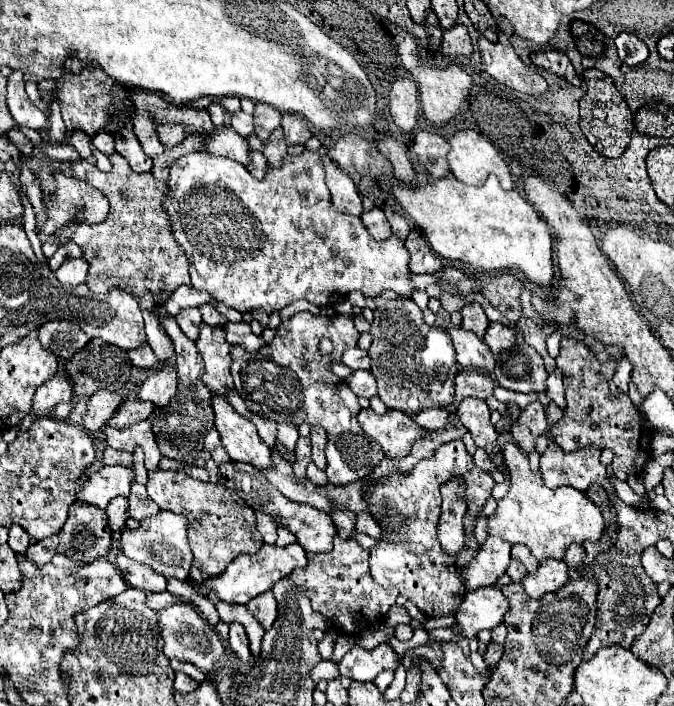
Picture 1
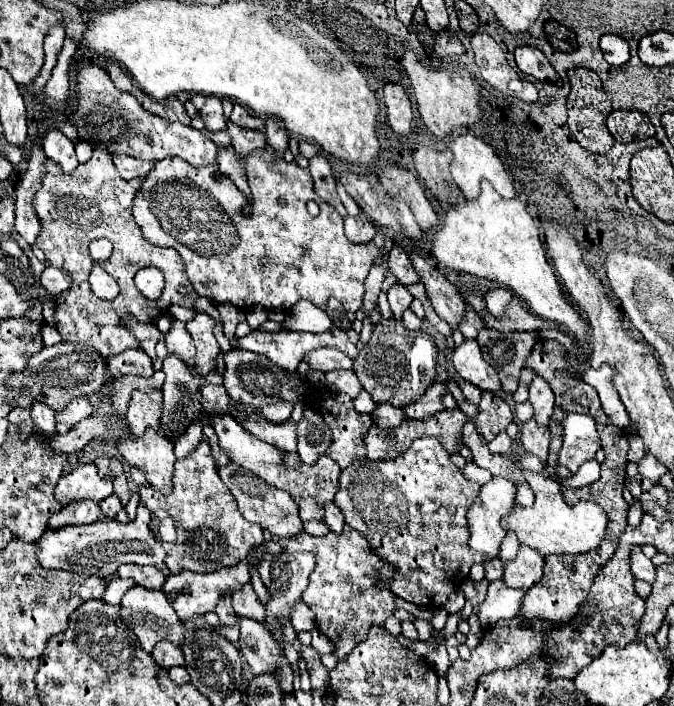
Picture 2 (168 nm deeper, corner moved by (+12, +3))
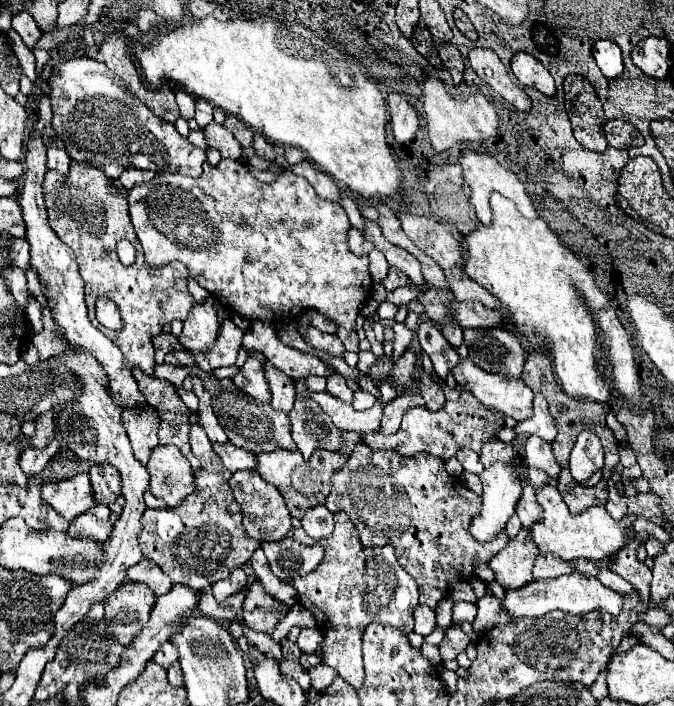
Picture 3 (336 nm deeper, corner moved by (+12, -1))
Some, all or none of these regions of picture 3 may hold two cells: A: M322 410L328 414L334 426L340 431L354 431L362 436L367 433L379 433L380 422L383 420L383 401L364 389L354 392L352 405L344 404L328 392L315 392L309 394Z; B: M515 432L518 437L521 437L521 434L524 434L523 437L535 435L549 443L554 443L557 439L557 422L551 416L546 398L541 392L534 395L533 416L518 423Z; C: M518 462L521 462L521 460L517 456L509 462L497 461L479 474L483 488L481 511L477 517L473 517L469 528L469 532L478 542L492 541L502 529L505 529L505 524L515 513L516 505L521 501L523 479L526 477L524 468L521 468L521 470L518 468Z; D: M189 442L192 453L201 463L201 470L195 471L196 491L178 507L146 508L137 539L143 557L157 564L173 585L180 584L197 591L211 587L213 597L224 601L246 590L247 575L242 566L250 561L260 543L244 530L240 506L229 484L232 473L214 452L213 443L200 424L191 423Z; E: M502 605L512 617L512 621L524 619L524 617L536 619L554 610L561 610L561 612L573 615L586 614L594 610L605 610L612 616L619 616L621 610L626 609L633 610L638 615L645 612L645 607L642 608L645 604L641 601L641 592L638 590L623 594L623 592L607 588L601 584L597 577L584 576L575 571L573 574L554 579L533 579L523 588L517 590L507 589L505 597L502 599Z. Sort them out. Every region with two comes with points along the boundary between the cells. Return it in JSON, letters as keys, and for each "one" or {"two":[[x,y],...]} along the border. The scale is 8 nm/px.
{"A":{"two":[[376,400],[368,409],[358,410],[350,405]]},"B":"one","C":"one","D":{"two":[[241,567],[235,567],[211,587]]},"E":"one"}

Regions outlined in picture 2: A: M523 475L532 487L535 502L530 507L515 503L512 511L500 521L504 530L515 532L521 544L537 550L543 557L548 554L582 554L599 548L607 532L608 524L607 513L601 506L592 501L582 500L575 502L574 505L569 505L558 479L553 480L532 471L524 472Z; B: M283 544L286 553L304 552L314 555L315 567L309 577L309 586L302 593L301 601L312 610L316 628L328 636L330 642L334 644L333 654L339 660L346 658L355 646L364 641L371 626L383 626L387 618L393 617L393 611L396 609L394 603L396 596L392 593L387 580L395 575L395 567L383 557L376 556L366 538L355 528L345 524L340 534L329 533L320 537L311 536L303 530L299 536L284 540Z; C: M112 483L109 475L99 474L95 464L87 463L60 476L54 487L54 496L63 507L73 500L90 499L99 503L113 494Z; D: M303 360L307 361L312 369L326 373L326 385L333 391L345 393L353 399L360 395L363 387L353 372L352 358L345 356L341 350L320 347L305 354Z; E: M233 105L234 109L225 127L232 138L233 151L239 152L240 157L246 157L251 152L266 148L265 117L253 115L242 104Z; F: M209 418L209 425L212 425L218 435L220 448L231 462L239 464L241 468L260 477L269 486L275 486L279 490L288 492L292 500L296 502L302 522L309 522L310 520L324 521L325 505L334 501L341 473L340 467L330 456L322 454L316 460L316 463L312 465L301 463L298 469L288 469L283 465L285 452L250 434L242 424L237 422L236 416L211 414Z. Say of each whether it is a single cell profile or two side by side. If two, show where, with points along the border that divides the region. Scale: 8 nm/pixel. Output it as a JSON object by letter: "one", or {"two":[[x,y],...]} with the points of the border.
{"A":"one","B":"one","C":"one","D":{"two":[[352,369],[336,368],[325,372]]},"E":{"two":[[229,121],[236,123],[240,127],[264,131]]},"F":"one"}

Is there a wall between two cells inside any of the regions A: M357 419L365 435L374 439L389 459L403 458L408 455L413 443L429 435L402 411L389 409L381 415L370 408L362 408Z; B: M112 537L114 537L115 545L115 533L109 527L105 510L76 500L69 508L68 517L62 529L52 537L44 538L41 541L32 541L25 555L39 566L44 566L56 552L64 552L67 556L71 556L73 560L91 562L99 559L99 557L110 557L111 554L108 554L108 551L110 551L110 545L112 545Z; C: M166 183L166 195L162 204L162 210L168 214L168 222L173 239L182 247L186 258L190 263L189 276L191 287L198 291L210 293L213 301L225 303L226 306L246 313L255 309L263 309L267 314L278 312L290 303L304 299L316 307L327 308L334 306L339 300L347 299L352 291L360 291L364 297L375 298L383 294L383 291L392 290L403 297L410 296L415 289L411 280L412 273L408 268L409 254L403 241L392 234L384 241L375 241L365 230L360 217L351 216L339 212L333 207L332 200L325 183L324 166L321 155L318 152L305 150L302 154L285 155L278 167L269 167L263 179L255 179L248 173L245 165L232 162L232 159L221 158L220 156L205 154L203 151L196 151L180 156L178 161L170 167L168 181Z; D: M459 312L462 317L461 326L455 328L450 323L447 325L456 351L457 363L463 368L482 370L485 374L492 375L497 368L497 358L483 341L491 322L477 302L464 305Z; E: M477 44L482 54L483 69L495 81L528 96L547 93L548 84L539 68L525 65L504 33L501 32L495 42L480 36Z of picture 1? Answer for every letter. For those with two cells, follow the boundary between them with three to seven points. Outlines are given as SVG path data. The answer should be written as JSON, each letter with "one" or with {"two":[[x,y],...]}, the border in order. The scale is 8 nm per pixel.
{"A":"one","B":"one","C":"one","D":{"two":[[460,326],[471,332],[482,339]]},"E":"one"}

